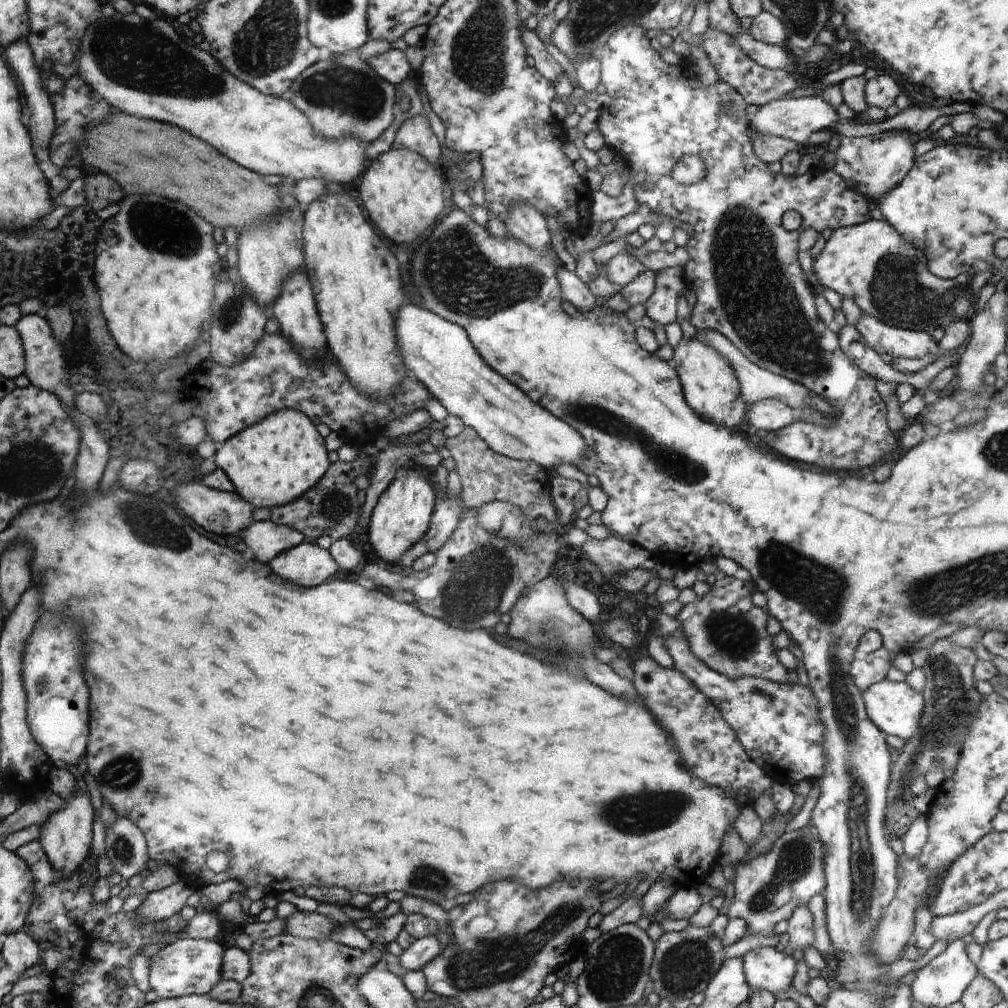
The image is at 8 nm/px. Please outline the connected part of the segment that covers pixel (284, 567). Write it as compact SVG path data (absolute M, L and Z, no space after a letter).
M311 542L278 554L269 562L276 576L284 576L286 580L294 580L292 584L302 588L314 588L326 583L339 569L328 550Z

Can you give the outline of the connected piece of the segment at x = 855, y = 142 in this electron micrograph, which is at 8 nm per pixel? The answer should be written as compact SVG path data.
M898 130L892 136L873 140L873 136L861 138L846 138L840 140L840 147L836 152L836 164L833 172L844 181L850 180L856 186L857 192L864 194L872 203L880 196L894 190L914 165L916 156L916 142L911 140L910 132Z

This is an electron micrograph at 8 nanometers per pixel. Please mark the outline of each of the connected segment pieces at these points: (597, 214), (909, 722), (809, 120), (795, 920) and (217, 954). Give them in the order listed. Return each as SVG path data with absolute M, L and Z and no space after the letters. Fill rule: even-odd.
M631 176L619 196L610 197L601 191L593 192L592 208L590 208L593 222L603 222L604 224L610 221L616 223L618 219L636 212L636 207L639 204L633 197L634 182L632 179L636 178Z
M885 679L872 684L870 688L861 692L861 695L868 718L885 736L894 736L906 741L918 732L924 700L908 682L891 682Z
M822 96L770 100L755 115L749 116L749 119L749 128L756 128L758 134L774 134L795 141L799 146L803 146L813 132L830 129L840 121L838 110Z
M796 906L792 918L788 920L788 929L785 932L789 936L786 947L786 955L792 955L795 950L812 947L815 941L814 918L807 906Z
M182 937L168 946L163 945L150 962L150 988L161 999L179 998L187 995L204 995L222 979L222 962L225 951L219 940Z

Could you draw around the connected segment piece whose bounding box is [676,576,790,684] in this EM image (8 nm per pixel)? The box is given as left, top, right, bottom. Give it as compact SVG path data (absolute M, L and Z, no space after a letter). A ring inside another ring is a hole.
M718 576L710 590L702 596L697 596L691 604L684 604L676 620L682 626L690 652L700 658L710 670L718 672L730 679L743 677L761 677L777 684L789 682L787 669L778 660L778 650L773 646L773 637L766 633L766 622L770 615L763 608L757 608L752 603L752 593L755 585L750 580L736 580L736 578Z

